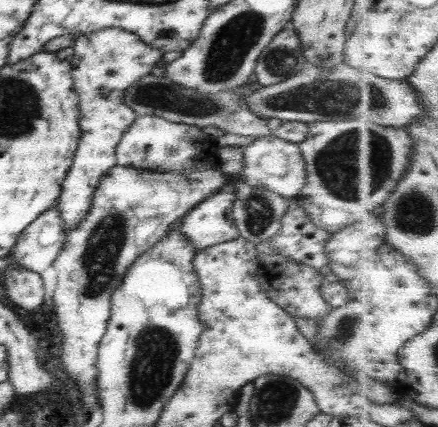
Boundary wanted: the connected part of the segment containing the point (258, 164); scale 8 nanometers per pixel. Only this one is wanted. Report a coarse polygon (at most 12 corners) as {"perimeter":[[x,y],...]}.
{"perimeter":[[272,134],[243,147],[244,181],[285,198],[306,182],[298,144]]}

